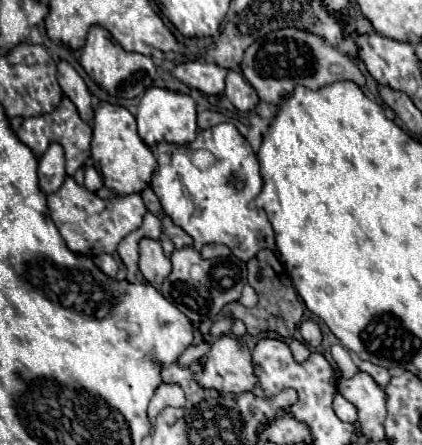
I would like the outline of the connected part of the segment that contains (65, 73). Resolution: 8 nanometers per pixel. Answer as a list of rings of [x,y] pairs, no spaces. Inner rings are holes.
[[[58,61],[58,83],[64,91],[64,95],[70,97],[70,101],[78,107],[84,121],[92,119],[92,97],[86,89],[84,79],[76,73],[76,69],[68,61]]]

